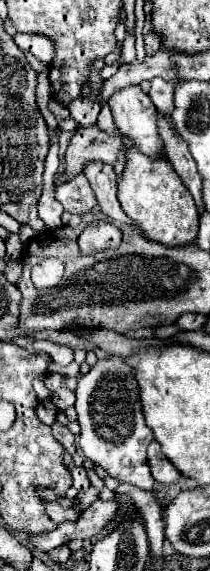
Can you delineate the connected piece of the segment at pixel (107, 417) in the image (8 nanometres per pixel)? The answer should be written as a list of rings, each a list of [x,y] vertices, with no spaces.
[[[117,355],[99,359],[89,369],[89,373],[79,379],[75,395],[75,409],[81,425],[79,447],[83,455],[95,465],[103,467],[111,477],[151,491],[155,479],[151,477],[145,451],[147,445],[153,441],[153,433],[143,419],[135,369]]]

